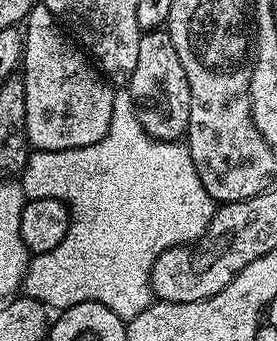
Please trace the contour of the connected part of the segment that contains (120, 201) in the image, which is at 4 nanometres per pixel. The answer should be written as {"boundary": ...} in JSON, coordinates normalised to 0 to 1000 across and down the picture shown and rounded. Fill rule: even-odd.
{"boundary":[[[455,264],[415,267],[412,296],[404,299],[404,358],[390,370],[390,393],[375,393],[375,405],[361,405],[361,416],[347,416],[332,428],[264,434],[260,440],[137,443],[137,522],[173,522],[181,534],[195,534],[195,569],[253,569],[253,589],[238,595],[242,610],[253,613],[253,660],[245,663],[253,809],[238,809],[231,886],[260,886],[260,897],[274,897],[289,886],[361,886],[375,897],[390,897],[390,909],[404,909],[426,930],[458,944],[495,933],[549,889],[542,795],[563,768],[563,757],[578,745],[592,745],[592,733],[682,721],[704,704],[718,704],[726,692],[744,689],[780,619],[780,592],[758,578],[751,557],[736,557],[736,534],[722,534],[722,522],[708,510],[686,437],[671,431],[668,419],[625,411],[556,411],[534,396],[491,346],[484,305],[469,296],[466,267]]]}

